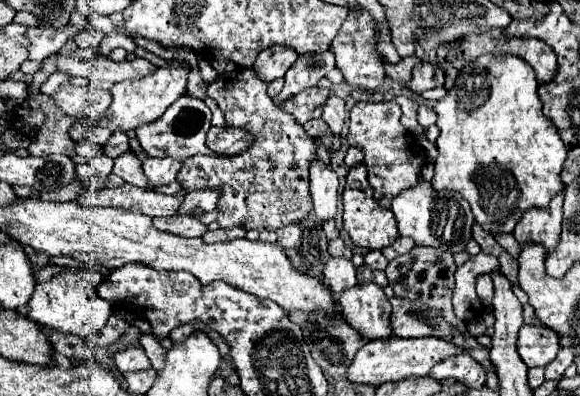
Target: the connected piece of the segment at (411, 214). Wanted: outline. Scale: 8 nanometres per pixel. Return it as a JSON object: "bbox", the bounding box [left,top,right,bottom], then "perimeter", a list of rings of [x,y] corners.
{"bbox":[392,177,474,253],"perimeter":[[[418,177],[418,183],[402,193],[398,193],[392,199],[392,213],[398,221],[400,235],[412,237],[416,245],[436,247],[442,251],[458,253],[466,249],[466,243],[472,239],[472,223],[474,215],[470,211],[470,205],[458,191],[434,191],[428,181]]]}

